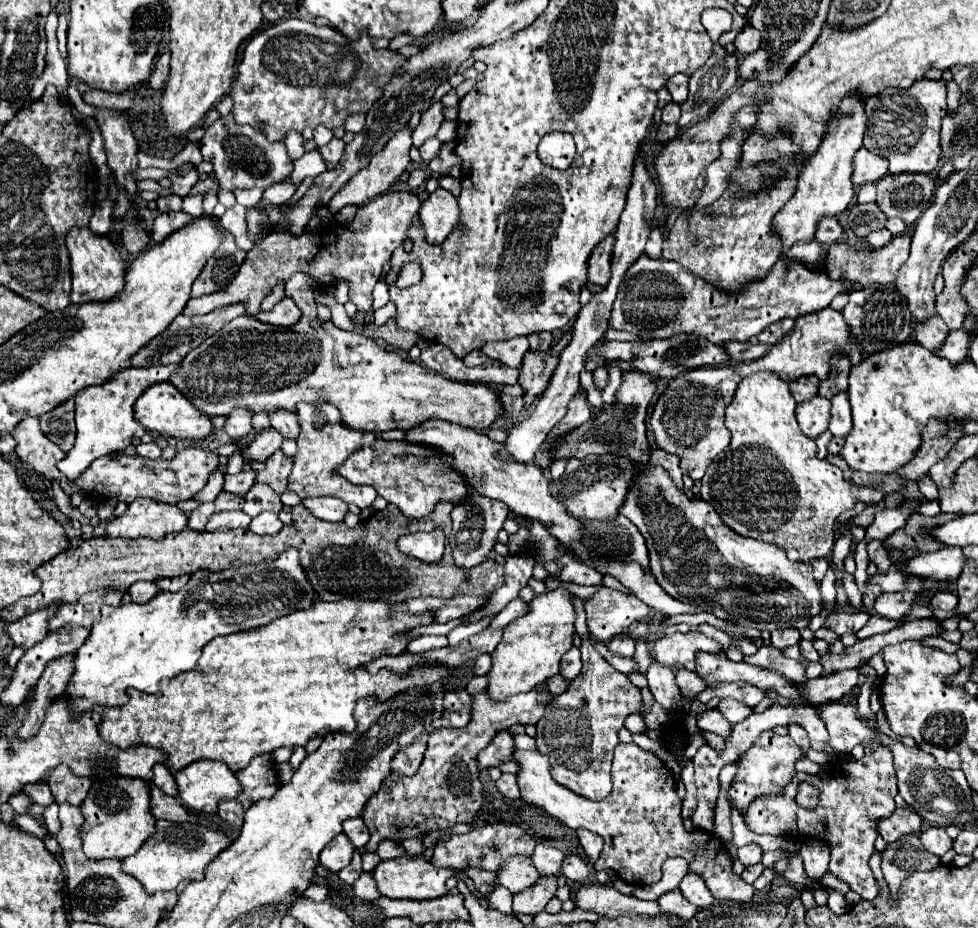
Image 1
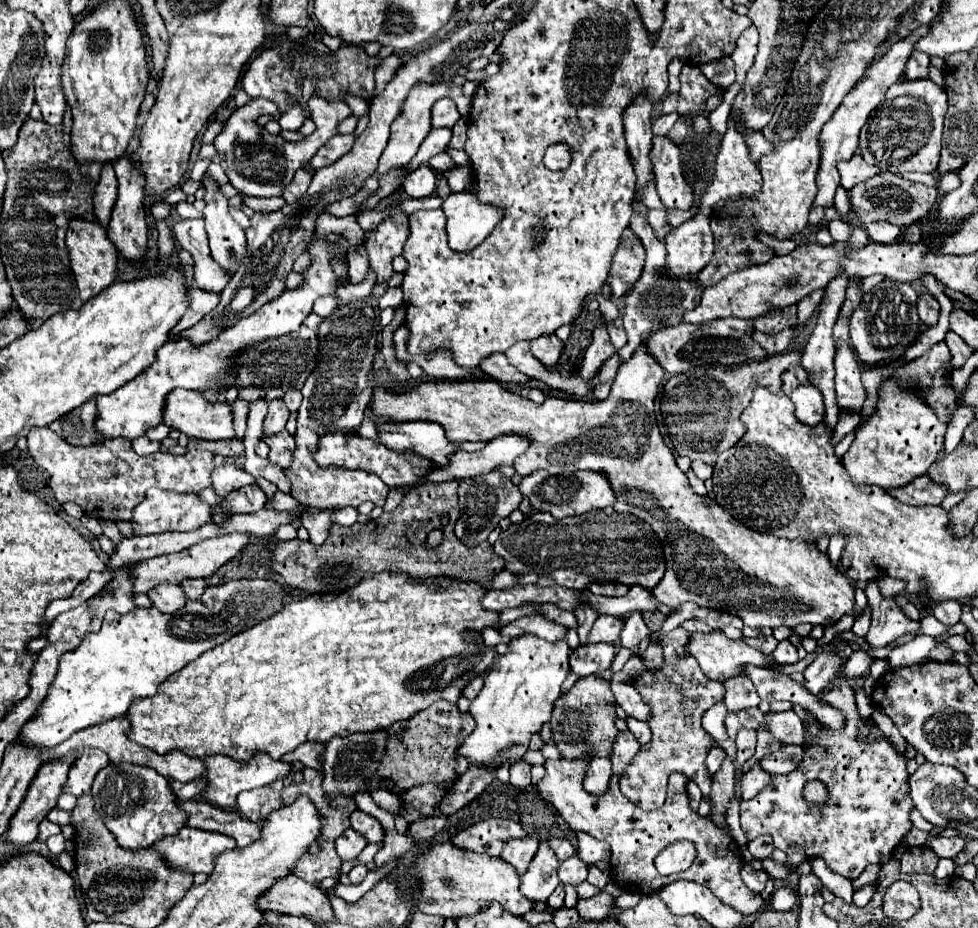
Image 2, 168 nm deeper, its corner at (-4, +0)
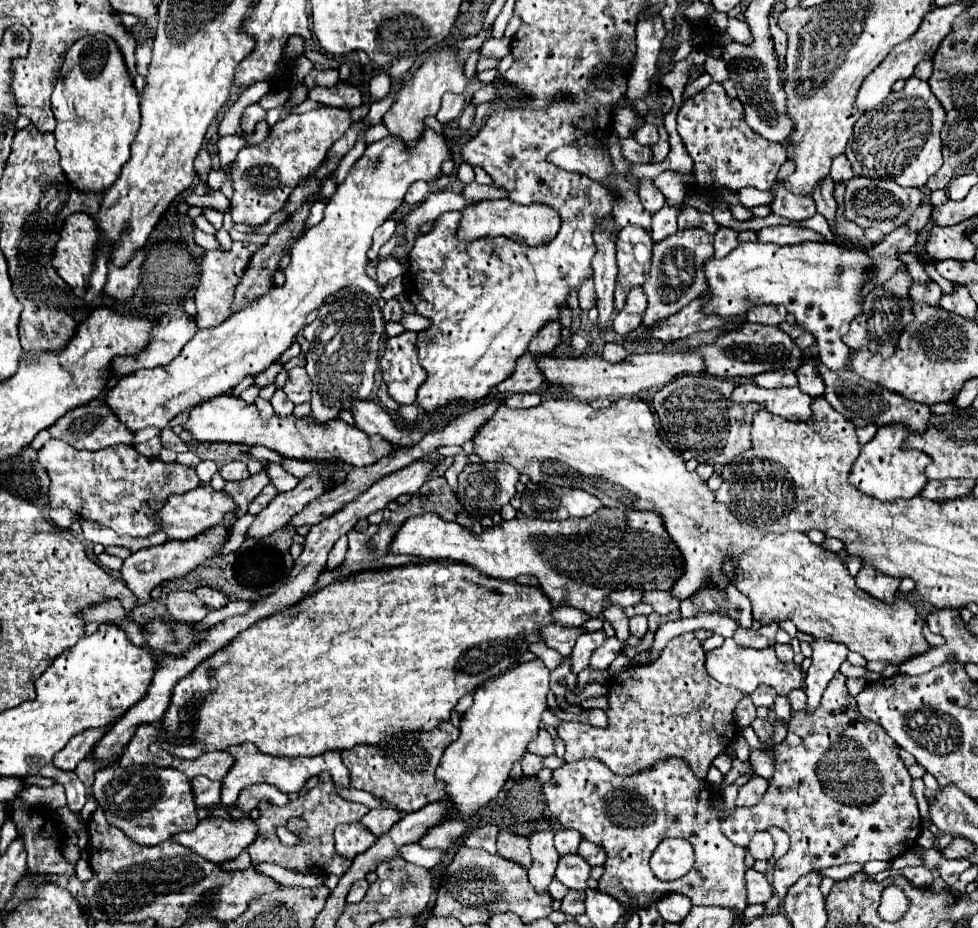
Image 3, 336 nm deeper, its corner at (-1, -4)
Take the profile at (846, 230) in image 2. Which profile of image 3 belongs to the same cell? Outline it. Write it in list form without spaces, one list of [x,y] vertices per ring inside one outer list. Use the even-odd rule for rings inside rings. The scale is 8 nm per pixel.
[[[769,226],[769,228],[757,230],[757,240],[759,242],[773,242],[773,244],[799,244],[803,240],[825,240],[825,238],[813,230],[807,230],[807,228]]]

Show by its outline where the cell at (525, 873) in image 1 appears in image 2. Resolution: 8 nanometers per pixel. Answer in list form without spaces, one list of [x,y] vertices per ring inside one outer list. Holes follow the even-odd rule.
[[[522,838],[522,840],[510,840],[504,850],[502,850],[502,858],[504,862],[512,864],[518,872],[518,876],[524,876],[532,858],[536,856],[540,842],[536,838]]]

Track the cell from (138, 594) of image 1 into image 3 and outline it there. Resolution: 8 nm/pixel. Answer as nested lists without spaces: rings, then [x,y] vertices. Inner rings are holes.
[[[171,592],[167,596],[167,610],[173,620],[195,624],[209,614],[209,608],[193,592]]]

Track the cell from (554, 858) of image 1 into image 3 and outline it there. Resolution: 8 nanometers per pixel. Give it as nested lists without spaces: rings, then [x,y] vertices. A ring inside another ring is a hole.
[[[563,828],[555,834],[555,848],[559,854],[571,854],[571,852],[577,852],[577,846],[581,840],[583,836],[577,830]]]

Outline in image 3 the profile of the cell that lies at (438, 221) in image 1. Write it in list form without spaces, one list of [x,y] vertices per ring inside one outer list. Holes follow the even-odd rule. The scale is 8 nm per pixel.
[[[483,200],[477,206],[467,206],[463,210],[463,220],[459,224],[459,238],[461,240],[475,240],[483,236],[507,236],[525,246],[541,246],[551,242],[561,226],[559,214],[545,204],[515,204],[505,200]]]

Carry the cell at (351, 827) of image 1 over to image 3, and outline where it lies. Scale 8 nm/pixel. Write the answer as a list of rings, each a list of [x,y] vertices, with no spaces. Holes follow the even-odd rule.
[[[379,806],[375,810],[369,810],[369,814],[365,814],[361,818],[361,824],[367,826],[369,830],[373,830],[375,836],[381,836],[385,832],[389,832],[397,822],[401,820],[401,812],[393,806]]]

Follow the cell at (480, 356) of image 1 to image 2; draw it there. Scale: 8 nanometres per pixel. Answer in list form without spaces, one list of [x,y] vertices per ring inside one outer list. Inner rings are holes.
[[[500,352],[490,354],[490,358],[480,362],[480,368],[486,372],[486,376],[490,376],[492,380],[502,382],[502,384],[524,384],[528,380],[528,376],[518,372],[508,362],[508,358],[504,354],[500,354]]]

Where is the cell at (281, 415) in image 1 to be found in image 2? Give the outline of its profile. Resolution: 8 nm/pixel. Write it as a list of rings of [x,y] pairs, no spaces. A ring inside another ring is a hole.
[[[288,390],[286,394],[284,394],[284,404],[288,406],[288,410],[294,414],[296,410],[298,410],[298,406],[300,406],[300,402],[302,402],[302,394],[298,392],[298,390]]]

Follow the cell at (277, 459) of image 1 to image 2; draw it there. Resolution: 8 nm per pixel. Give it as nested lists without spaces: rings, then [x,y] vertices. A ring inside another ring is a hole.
[[[284,430],[280,434],[266,436],[264,442],[270,446],[268,460],[272,464],[278,464],[282,470],[288,470],[288,466],[292,464],[292,454],[294,454],[294,438]]]

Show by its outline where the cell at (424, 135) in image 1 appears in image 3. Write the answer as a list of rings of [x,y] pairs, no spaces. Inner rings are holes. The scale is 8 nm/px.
[[[445,94],[443,102],[441,102],[441,110],[437,114],[437,120],[443,122],[443,124],[457,120],[463,112],[463,106],[465,106],[463,94]]]

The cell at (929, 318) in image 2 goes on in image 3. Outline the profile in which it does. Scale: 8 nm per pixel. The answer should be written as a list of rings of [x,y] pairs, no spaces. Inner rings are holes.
[[[933,280],[913,282],[909,294],[911,294],[913,302],[925,302],[925,304],[931,304],[931,306],[937,306],[939,300],[941,300],[941,296],[943,296],[939,284],[933,282]]]

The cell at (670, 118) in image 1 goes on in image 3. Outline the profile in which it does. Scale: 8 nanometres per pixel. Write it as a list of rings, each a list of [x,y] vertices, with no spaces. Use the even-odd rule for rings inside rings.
[[[645,122],[641,128],[637,128],[637,130],[633,132],[633,138],[635,138],[639,144],[653,144],[653,142],[657,142],[657,126]]]

